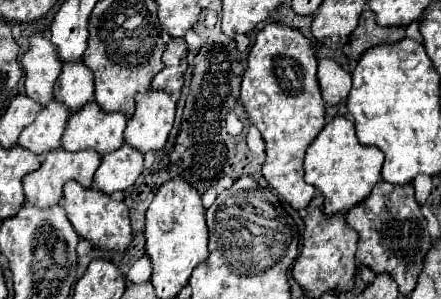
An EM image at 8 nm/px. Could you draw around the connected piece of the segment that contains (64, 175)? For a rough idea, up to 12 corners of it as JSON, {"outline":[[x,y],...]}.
{"outline":[[53,149],[23,179],[31,205],[61,201],[69,179],[93,185],[95,149]]}

